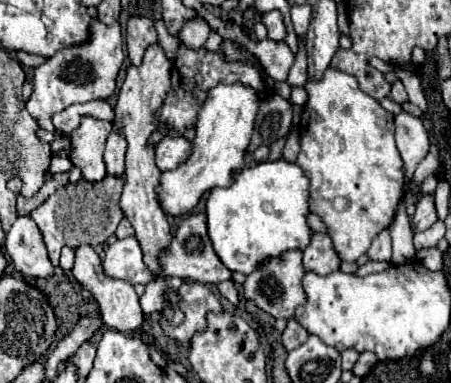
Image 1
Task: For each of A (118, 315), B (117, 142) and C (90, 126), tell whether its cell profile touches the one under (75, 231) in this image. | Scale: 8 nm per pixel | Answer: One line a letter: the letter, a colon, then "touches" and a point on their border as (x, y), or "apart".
A: touches (84, 244)
B: touches (114, 174)
C: touches (95, 181)

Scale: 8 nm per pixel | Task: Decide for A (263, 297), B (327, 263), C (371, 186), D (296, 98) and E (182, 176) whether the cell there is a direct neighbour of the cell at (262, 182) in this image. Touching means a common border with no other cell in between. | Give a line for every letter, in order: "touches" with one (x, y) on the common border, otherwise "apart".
A: touches (274, 257)
B: touches (308, 243)
C: touches (309, 183)
D: apart
E: touches (232, 179)

